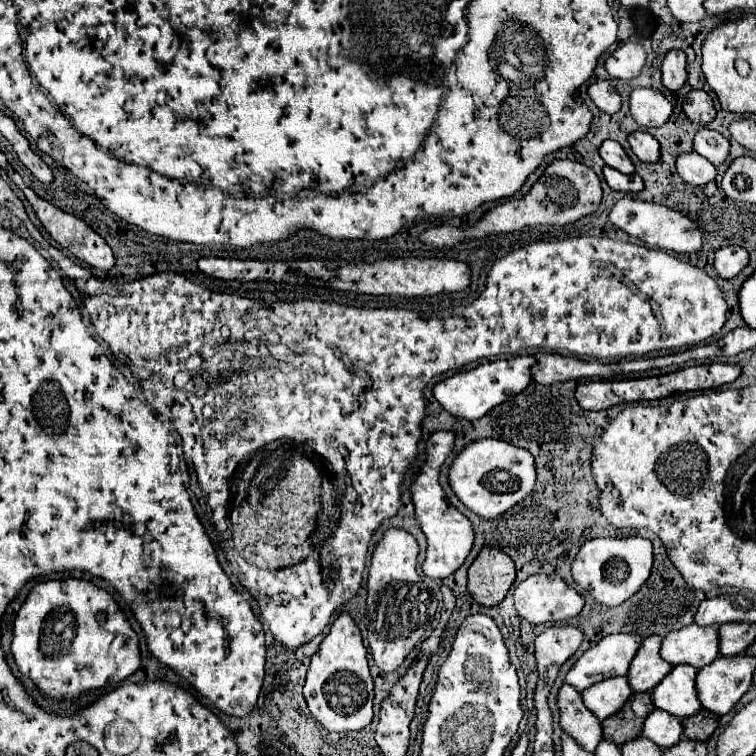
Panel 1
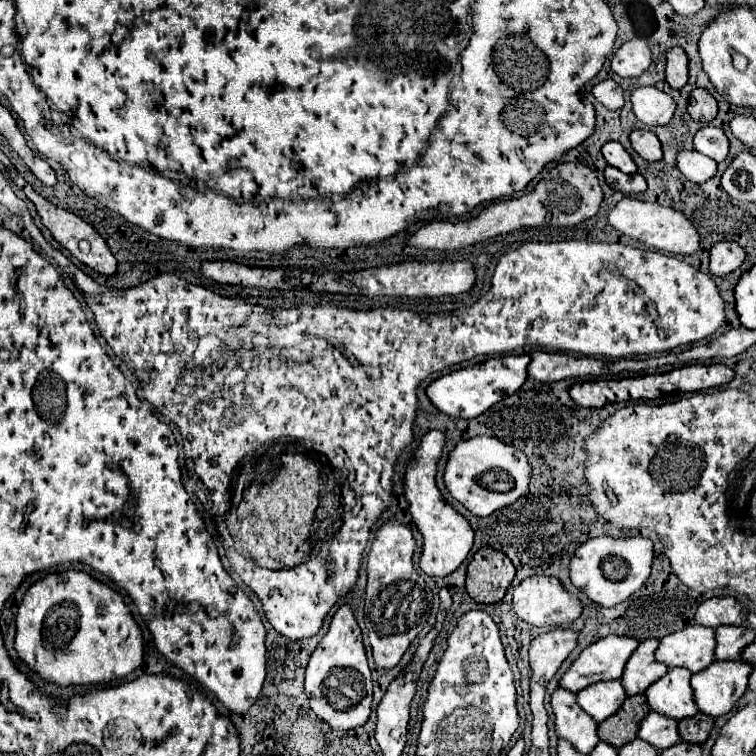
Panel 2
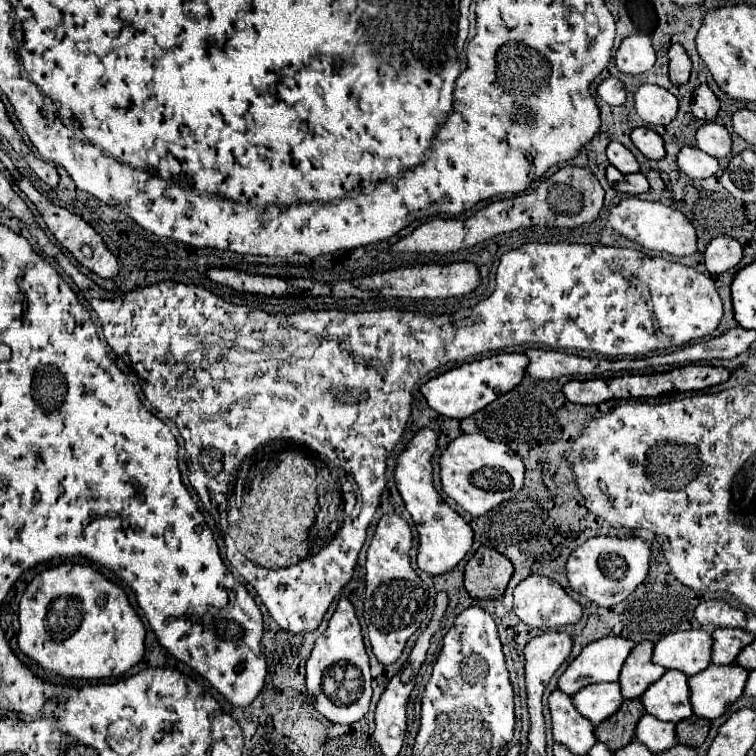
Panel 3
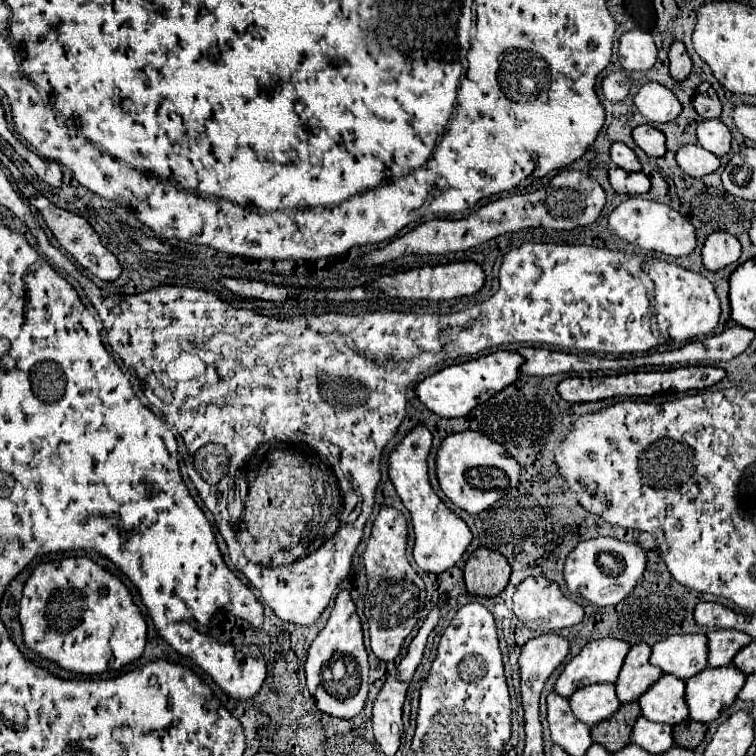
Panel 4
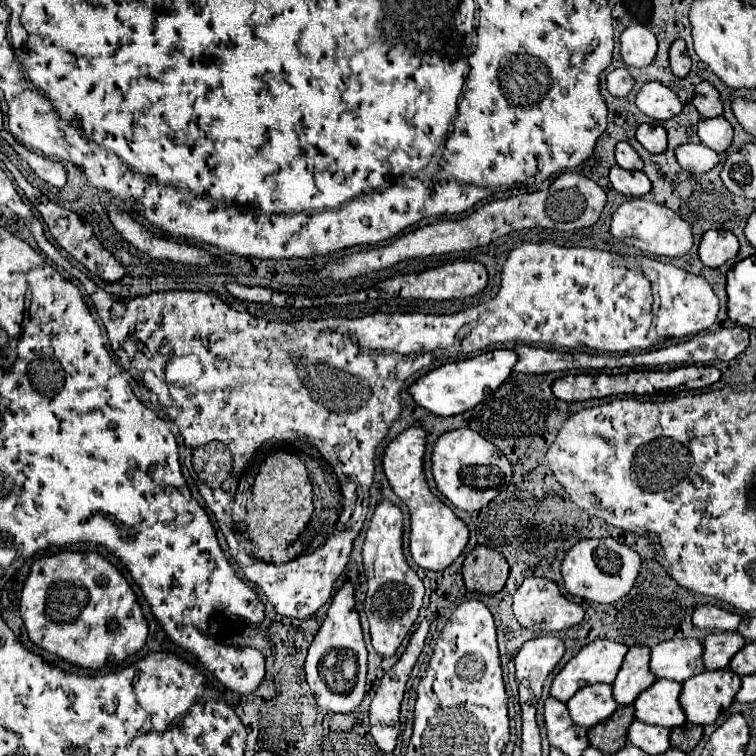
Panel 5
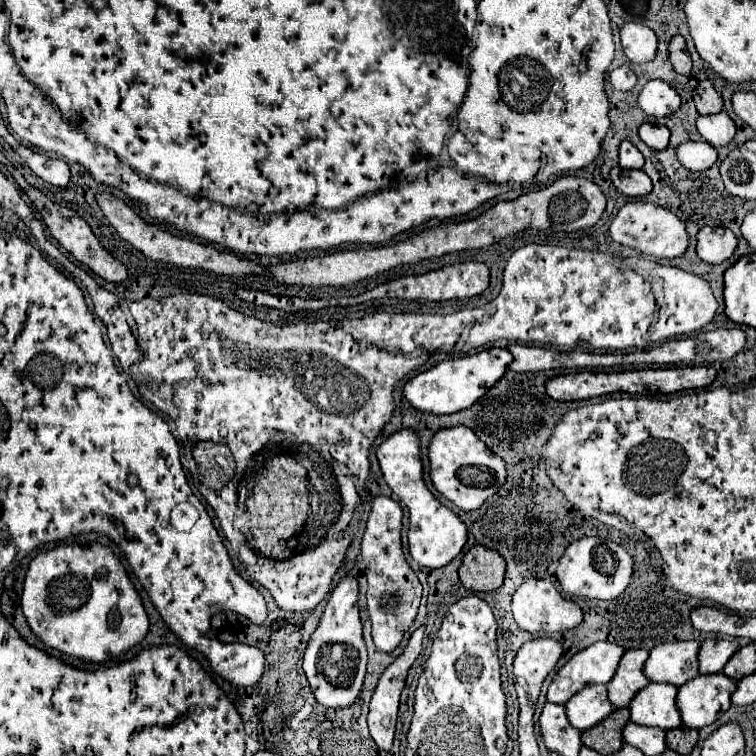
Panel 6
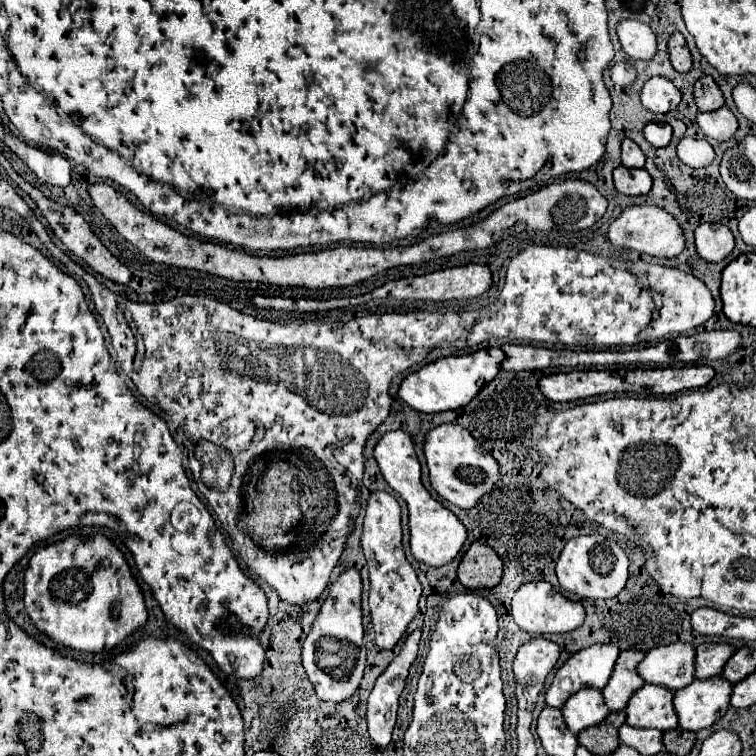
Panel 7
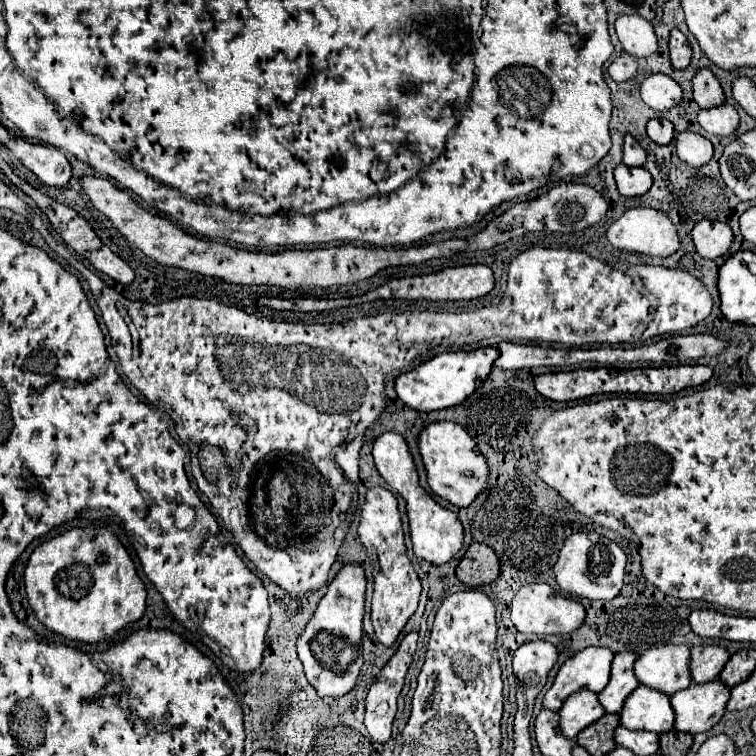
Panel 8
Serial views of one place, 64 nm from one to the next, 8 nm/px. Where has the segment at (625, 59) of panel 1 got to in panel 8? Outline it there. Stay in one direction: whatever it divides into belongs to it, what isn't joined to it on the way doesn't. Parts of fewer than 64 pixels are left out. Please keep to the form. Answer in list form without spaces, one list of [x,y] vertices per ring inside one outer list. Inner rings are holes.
[[[622,14],[616,20],[616,34],[624,50],[632,56],[646,58],[658,50],[652,24],[638,14]]]

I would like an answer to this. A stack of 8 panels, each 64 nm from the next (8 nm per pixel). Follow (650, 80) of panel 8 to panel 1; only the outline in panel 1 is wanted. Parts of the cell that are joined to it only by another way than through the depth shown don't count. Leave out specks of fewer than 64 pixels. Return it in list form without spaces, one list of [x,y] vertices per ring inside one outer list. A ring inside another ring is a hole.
[[[638,88],[630,94],[630,112],[642,128],[662,126],[672,110],[672,102],[654,88]]]

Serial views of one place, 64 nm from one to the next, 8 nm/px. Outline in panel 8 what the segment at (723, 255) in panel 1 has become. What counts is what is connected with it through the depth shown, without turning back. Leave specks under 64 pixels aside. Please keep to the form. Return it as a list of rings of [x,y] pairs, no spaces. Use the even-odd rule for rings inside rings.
[[[700,220],[692,228],[694,246],[702,258],[718,258],[726,254],[732,244],[732,238],[734,236],[730,226],[718,220]]]

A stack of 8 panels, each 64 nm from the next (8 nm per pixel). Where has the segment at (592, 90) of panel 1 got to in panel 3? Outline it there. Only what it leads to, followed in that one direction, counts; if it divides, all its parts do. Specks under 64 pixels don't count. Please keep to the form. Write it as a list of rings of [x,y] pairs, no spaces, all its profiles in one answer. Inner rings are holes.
[[[614,76],[606,78],[606,80],[598,86],[598,94],[600,94],[600,98],[602,98],[606,104],[610,104],[610,106],[620,106],[620,104],[624,104],[624,100],[626,100],[624,82],[620,82],[620,80],[614,78]]]

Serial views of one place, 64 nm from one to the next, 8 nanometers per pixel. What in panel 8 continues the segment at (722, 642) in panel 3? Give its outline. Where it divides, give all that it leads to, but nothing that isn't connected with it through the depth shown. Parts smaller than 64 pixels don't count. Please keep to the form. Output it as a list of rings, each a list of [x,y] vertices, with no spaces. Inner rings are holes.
[[[692,646],[690,648],[690,676],[692,682],[704,684],[718,680],[724,662],[730,658],[730,652],[722,646]]]

